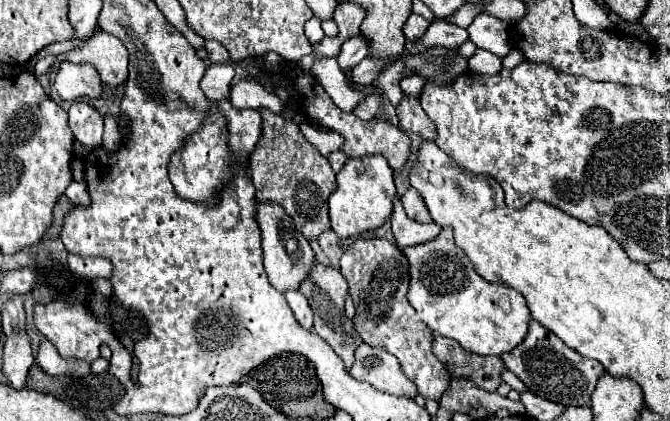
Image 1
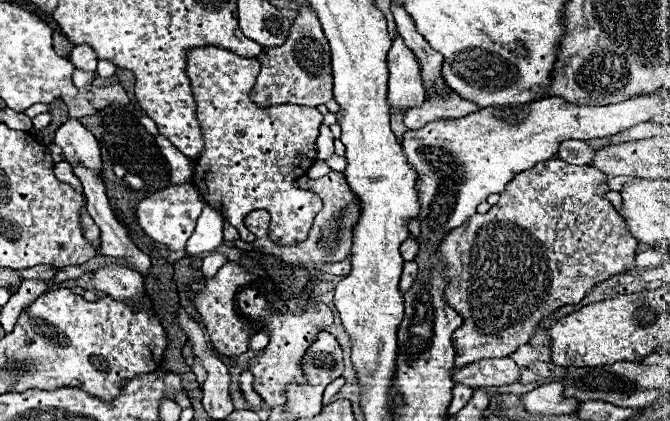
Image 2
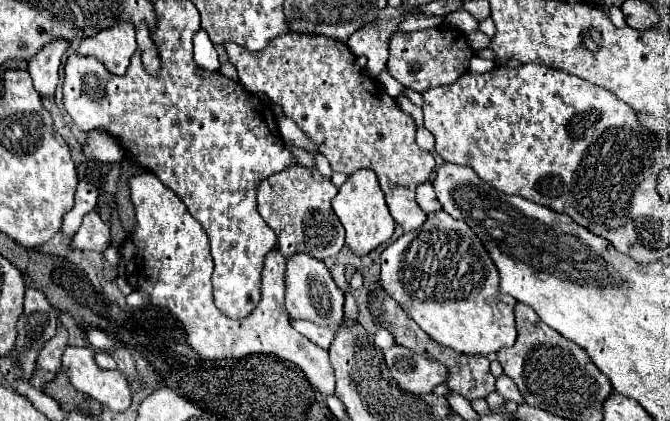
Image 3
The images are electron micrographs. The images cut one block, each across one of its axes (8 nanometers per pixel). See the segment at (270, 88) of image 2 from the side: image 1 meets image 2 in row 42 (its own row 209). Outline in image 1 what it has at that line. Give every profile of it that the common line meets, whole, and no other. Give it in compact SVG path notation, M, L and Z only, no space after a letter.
M260 110L260 114L264 118L262 138L250 156L256 200L280 204L306 240L318 240L324 230L330 230L328 196L336 190L336 174L328 160L304 138L294 120L284 120L270 110Z

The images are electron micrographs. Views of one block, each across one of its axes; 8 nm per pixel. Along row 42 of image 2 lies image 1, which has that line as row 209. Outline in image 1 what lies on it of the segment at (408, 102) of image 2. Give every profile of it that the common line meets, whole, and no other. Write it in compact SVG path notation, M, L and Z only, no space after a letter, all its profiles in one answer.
M398 194L394 196L394 208L392 208L392 232L394 232L394 238L396 238L396 244L400 248L406 248L406 246L416 246L416 244L422 244L426 240L432 240L440 234L440 226L436 226L434 222L430 224L420 224L416 220L410 220L402 208L402 202L398 198Z

